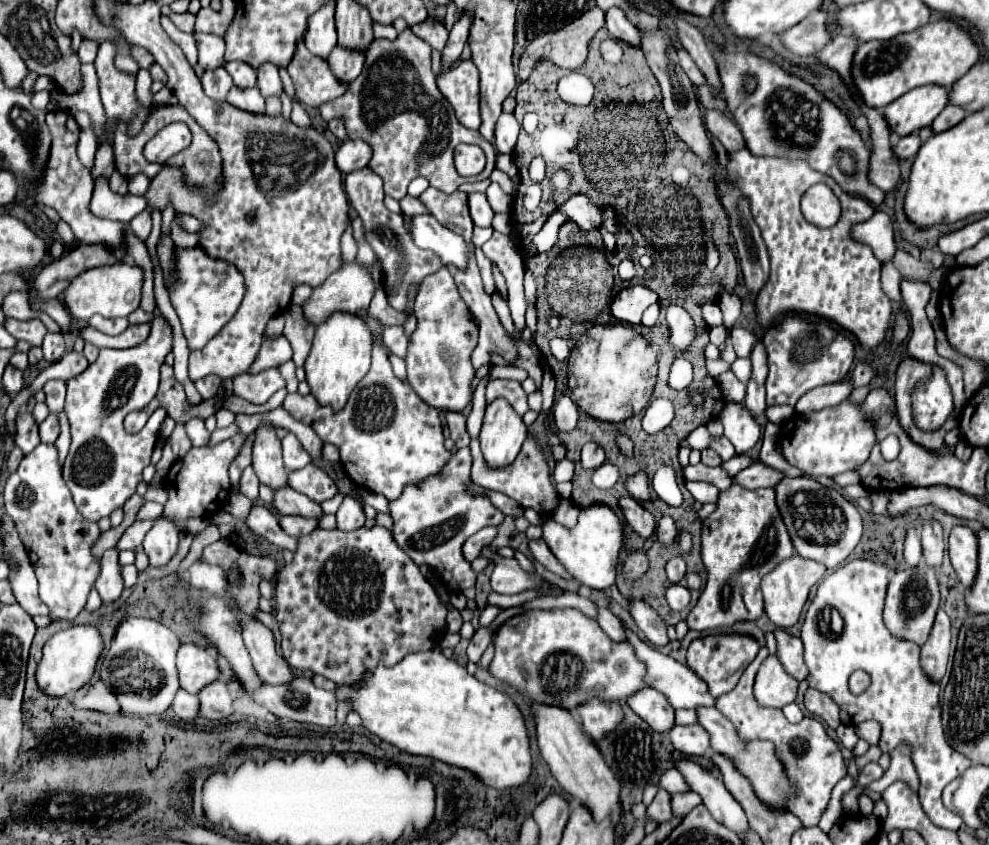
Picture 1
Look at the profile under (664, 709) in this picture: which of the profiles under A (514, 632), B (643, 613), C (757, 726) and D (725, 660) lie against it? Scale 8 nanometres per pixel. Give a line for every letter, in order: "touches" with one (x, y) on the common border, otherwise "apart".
A: touches (634, 691)
B: apart
C: apart
D: apart

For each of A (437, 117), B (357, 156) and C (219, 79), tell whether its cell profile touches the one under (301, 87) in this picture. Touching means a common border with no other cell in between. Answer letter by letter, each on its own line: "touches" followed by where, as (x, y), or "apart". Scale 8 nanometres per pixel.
A: touches (335, 98)
B: apart
C: apart

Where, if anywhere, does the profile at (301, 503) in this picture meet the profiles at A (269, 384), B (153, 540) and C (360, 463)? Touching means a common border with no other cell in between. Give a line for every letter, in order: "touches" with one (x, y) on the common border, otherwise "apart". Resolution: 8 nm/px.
A: apart
B: apart
C: apart

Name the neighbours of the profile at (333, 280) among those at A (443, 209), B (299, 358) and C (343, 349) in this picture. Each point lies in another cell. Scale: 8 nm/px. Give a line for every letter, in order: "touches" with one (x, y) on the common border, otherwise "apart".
A: apart
B: touches (304, 318)
C: touches (334, 313)

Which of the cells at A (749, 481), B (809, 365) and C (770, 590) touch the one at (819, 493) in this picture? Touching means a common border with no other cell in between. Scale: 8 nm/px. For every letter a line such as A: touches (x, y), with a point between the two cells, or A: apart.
A: touches (778, 481)
B: apart
C: touches (812, 560)

